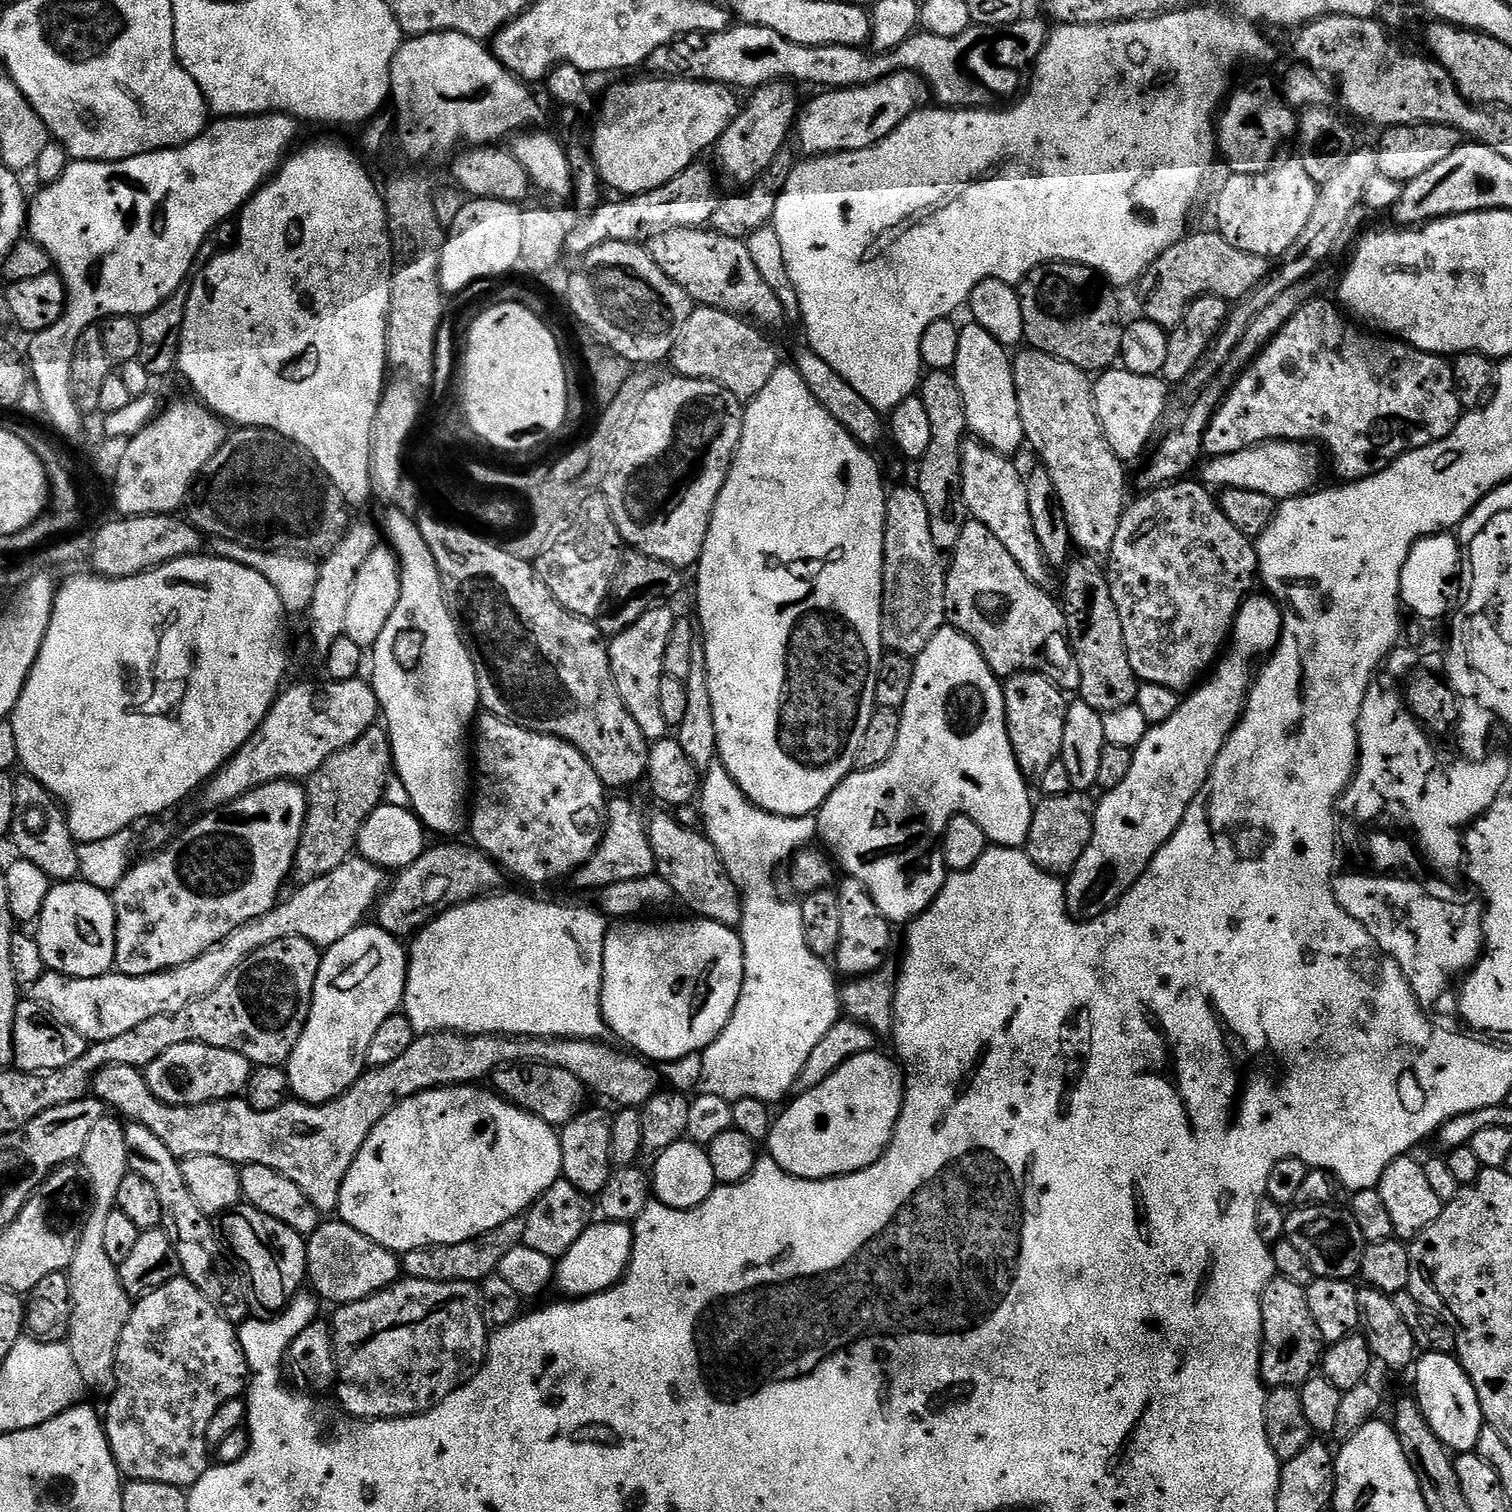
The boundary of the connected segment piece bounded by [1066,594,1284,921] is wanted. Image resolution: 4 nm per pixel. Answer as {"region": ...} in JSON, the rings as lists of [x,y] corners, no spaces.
{"region":[[[1267,594],[1256,595],[1249,595],[1238,610],[1232,627],[1230,647],[1211,669],[1207,679],[1181,699],[1178,710],[1174,710],[1174,715],[1166,718],[1166,722],[1149,727],[1146,738],[1142,738],[1142,742],[1133,751],[1132,765],[1125,780],[1113,792],[1104,792],[1102,798],[1099,797],[1090,846],[1086,846],[1086,854],[1078,858],[1066,880],[1068,913],[1075,919],[1081,921],[1098,918],[1104,912],[1109,912],[1131,890],[1134,882],[1138,882],[1140,875],[1150,866],[1154,854],[1158,854],[1158,850],[1162,850],[1174,830],[1178,830],[1190,802],[1194,802],[1208,780],[1222,746],[1228,741],[1228,735],[1235,730],[1244,713],[1248,689],[1254,679],[1254,665],[1275,650],[1282,634],[1284,616],[1280,612],[1280,605]]]}

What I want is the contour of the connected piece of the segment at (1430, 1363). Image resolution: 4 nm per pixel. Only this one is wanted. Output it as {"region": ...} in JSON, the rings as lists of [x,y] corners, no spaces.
{"region":[[[1425,1352],[1415,1361],[1415,1372],[1414,1395],[1426,1422],[1430,1422],[1430,1430],[1438,1434],[1438,1438],[1449,1450],[1475,1449],[1478,1434],[1485,1425],[1484,1415],[1480,1409],[1478,1394],[1459,1359],[1452,1354]]]}

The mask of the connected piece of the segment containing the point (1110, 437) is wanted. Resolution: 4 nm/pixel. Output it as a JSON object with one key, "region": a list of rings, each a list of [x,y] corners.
{"region":[[[1113,366],[1095,377],[1092,393],[1098,422],[1102,422],[1110,450],[1114,450],[1120,460],[1131,462],[1145,455],[1144,447],[1153,443],[1152,435],[1168,408],[1168,391],[1168,381],[1159,375],[1134,374],[1123,366]]]}

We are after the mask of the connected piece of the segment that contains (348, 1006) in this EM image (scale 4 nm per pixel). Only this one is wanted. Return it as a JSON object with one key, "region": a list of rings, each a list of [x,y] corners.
{"region":[[[361,926],[346,934],[346,938],[331,944],[321,955],[308,1021],[298,1038],[298,1046],[294,1046],[286,1065],[288,1087],[297,1101],[327,1104],[329,1100],[337,1100],[366,1071],[370,1041],[374,1039],[374,1033],[378,1031],[378,1026],[382,1026],[382,1022],[386,1022],[386,1018],[397,1015],[404,1003],[409,953],[405,945],[403,948],[400,944],[403,943],[386,930]]]}

